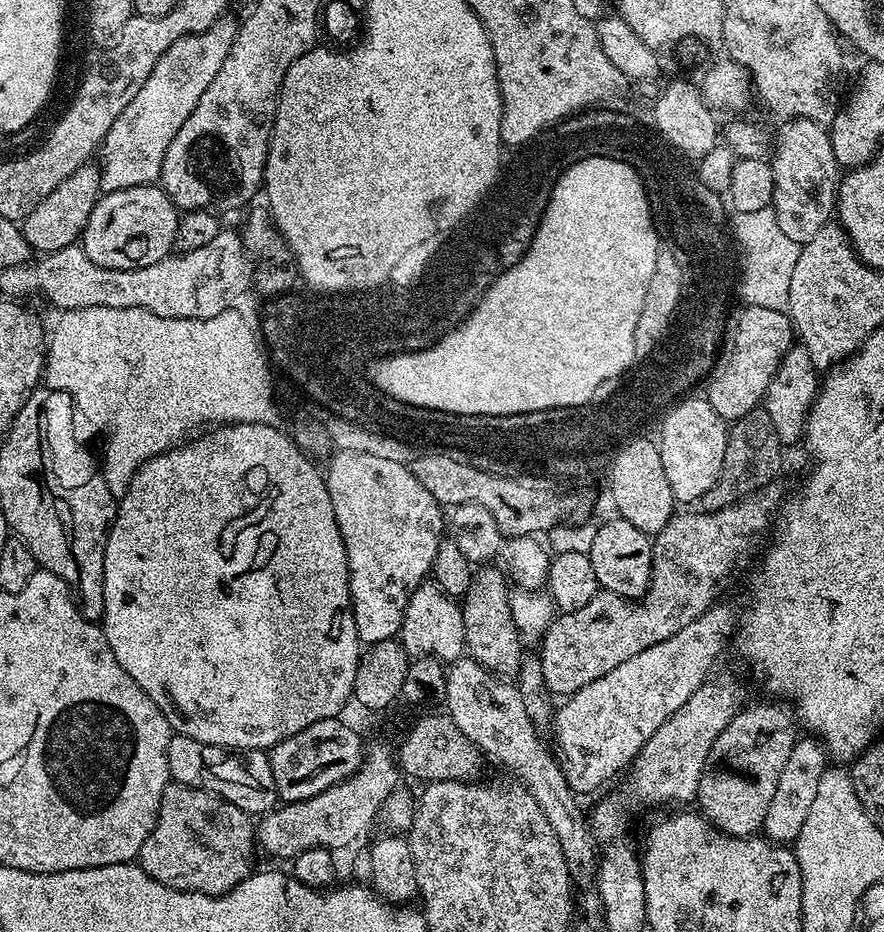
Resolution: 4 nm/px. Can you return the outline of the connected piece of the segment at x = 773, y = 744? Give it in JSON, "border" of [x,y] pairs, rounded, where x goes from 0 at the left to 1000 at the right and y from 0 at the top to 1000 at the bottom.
{"border":[[[847,754],[838,759],[833,769],[819,780],[817,788],[808,792],[808,800],[803,800],[796,829],[790,839],[786,862],[791,870],[805,883],[808,888],[824,897],[853,897],[863,889],[867,869],[874,859],[880,835],[883,834],[885,824],[903,793],[903,786],[900,786],[903,774],[899,763],[890,754],[873,754],[878,755],[848,756]]]}

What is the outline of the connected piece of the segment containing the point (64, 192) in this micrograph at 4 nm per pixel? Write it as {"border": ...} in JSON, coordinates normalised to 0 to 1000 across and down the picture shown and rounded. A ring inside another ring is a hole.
{"border":[[[104,174],[84,182],[75,195],[66,195],[66,200],[61,200],[61,204],[57,204],[57,208],[48,212],[48,217],[43,217],[25,237],[26,251],[37,271],[69,270],[71,266],[83,265],[94,254],[102,225],[106,225],[114,209],[113,181]]]}

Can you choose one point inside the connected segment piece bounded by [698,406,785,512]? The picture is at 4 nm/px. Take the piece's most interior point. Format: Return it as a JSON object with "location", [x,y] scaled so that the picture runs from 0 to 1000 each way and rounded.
{"location":[853,487]}

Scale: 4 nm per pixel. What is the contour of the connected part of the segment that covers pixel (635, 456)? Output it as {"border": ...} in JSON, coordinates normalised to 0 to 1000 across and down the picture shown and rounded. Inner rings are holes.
{"border":[[[724,466],[718,475],[702,485],[698,494],[692,541],[701,548],[698,549],[700,557],[714,560],[722,564],[722,569],[734,573],[747,571],[762,552],[762,533],[758,517],[753,517],[753,504],[749,504],[749,487],[741,471],[732,472],[731,467]]]}

